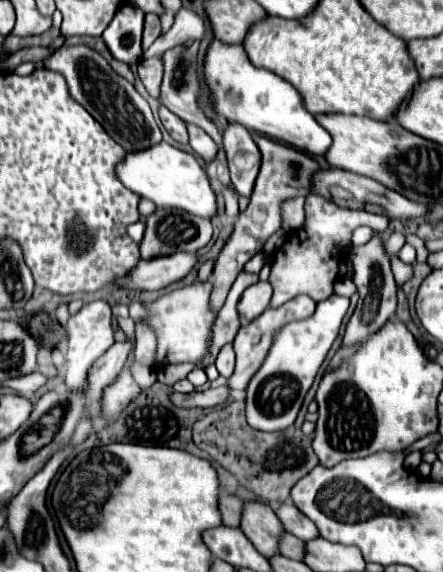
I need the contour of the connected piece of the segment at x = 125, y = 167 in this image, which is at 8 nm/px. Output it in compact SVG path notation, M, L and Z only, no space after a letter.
M161 141L151 151L127 153L125 161L117 165L117 177L127 189L135 191L145 199L151 199L157 207L183 209L187 213L193 213L209 221L217 215L217 203L215 203L217 195L199 161L191 153L185 153L165 141Z

